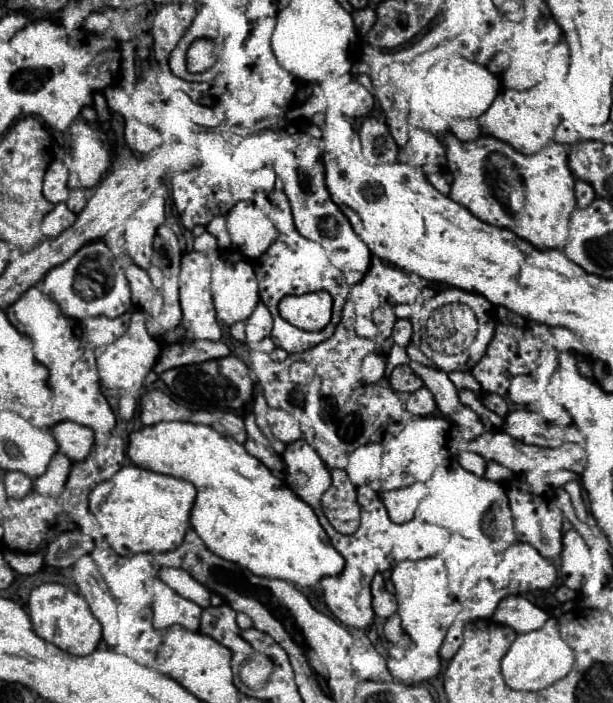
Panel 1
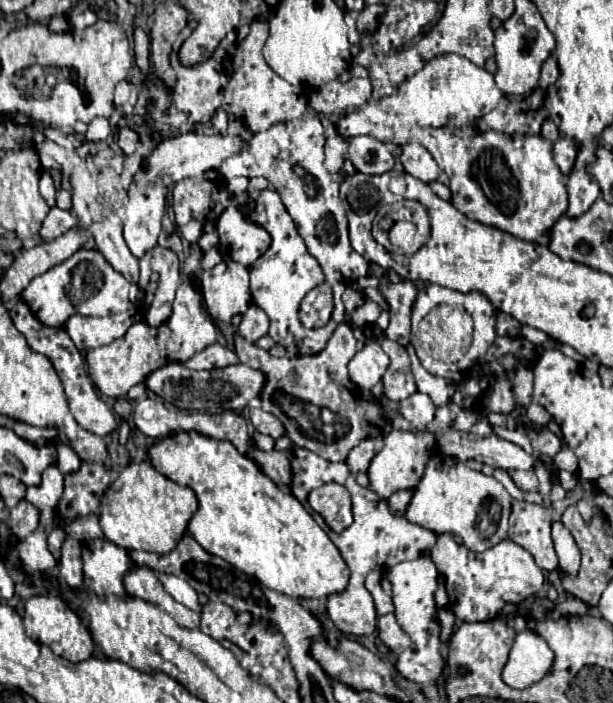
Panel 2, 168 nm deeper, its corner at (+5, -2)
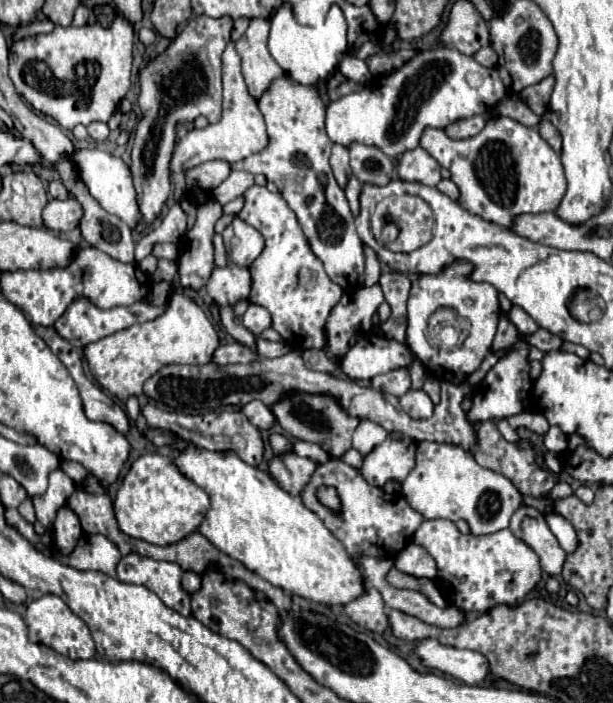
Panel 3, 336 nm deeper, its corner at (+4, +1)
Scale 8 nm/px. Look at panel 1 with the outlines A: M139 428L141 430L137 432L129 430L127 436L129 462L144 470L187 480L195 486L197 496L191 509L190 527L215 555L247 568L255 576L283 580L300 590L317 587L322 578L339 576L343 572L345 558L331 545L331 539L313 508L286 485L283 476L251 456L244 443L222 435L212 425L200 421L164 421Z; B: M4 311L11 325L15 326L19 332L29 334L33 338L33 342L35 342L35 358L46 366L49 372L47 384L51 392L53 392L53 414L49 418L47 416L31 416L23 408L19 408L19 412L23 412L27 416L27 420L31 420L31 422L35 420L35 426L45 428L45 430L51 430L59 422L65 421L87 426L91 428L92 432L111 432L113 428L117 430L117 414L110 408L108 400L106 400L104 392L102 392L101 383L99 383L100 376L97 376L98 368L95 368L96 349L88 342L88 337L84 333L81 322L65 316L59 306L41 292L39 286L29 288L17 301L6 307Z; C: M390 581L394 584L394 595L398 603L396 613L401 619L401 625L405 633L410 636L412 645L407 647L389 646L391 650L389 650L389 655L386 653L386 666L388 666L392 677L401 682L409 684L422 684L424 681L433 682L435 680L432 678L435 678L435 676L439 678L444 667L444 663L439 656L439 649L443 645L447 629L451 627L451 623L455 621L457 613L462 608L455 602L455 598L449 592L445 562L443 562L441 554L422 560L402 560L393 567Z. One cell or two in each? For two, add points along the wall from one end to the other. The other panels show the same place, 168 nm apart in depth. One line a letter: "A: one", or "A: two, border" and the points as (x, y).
A: one
B: one
C: one

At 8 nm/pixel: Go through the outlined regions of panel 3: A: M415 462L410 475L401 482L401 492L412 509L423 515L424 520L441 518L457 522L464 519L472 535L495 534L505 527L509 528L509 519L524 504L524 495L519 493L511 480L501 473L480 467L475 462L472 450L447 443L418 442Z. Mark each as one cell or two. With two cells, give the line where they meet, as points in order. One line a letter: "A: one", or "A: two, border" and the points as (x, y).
A: one

